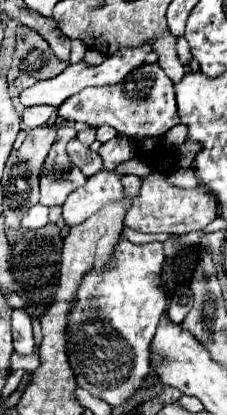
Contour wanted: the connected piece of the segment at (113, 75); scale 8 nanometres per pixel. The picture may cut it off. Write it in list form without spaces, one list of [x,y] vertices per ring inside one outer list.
[[[143,45],[143,49],[119,49],[119,53],[113,53],[111,57],[105,57],[105,61],[101,65],[87,65],[85,61],[79,61],[75,65],[67,65],[67,69],[63,73],[59,73],[57,77],[53,79],[47,79],[47,81],[37,81],[33,87],[21,91],[19,99],[25,107],[31,107],[31,105],[53,105],[53,107],[59,107],[63,101],[67,101],[71,95],[83,91],[85,87],[91,87],[91,85],[115,85],[119,81],[123,81],[123,77],[127,73],[131,73],[133,69],[137,69],[145,57],[151,53],[151,49],[147,49],[147,45]]]

